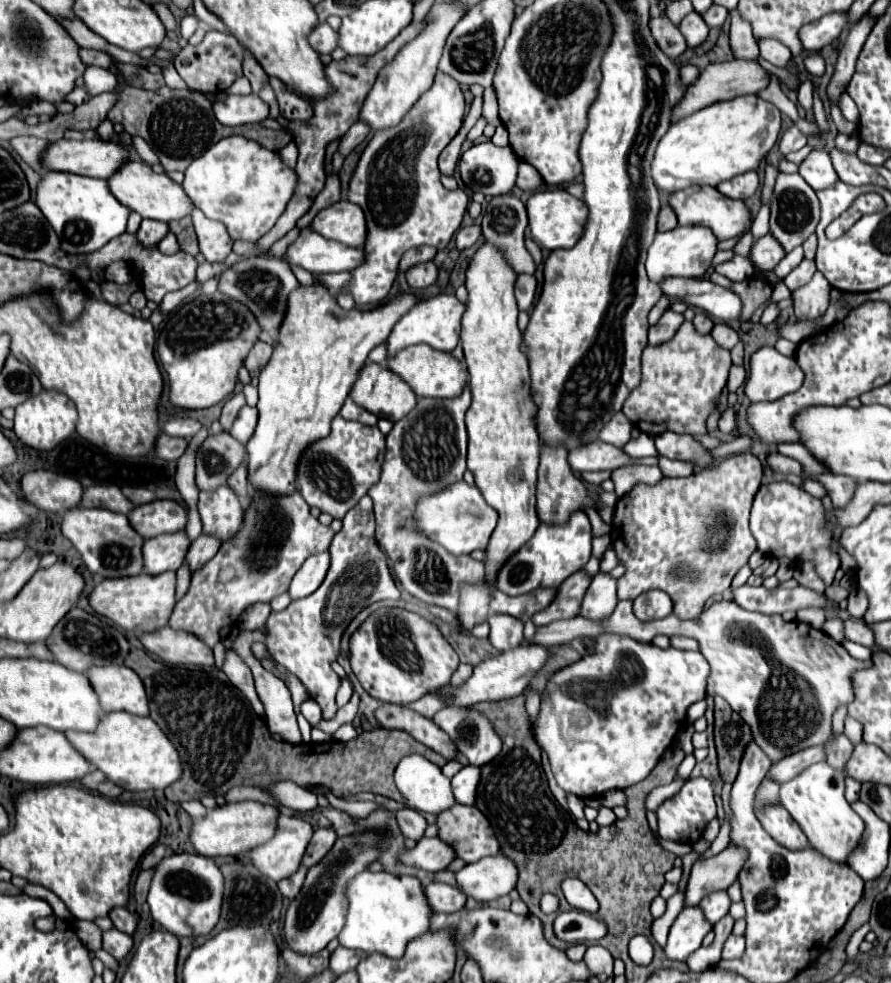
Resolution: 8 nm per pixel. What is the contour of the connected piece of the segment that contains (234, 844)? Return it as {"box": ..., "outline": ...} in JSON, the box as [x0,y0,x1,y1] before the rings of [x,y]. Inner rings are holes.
{"box":[189,801,279,857],"outline":[[[241,801],[241,803],[229,803],[217,809],[211,809],[207,817],[195,819],[189,839],[197,853],[205,857],[217,857],[217,855],[239,855],[247,853],[253,847],[259,847],[261,843],[269,841],[277,831],[277,817],[279,807],[259,803],[259,801]]]}

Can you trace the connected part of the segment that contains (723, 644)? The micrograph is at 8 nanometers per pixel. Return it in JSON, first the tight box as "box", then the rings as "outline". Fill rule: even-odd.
{"box":[521,601,869,761],"outline":[[[619,601],[605,623],[593,623],[581,617],[553,621],[537,627],[535,637],[531,641],[523,639],[521,645],[553,647],[577,637],[593,637],[601,631],[627,635],[641,643],[651,643],[655,635],[693,637],[701,643],[701,653],[711,665],[707,695],[721,695],[731,709],[741,715],[751,727],[753,741],[771,761],[781,761],[785,755],[821,745],[829,739],[835,709],[853,701],[851,673],[869,665],[867,661],[853,659],[841,643],[807,623],[783,621],[781,615],[747,611],[735,601],[715,601],[693,621],[683,621],[675,615],[657,621],[639,621],[631,605],[631,601]],[[773,675],[777,675],[777,685],[767,685]]]}

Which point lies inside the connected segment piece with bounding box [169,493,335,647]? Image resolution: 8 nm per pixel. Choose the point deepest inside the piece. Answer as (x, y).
(278, 534)

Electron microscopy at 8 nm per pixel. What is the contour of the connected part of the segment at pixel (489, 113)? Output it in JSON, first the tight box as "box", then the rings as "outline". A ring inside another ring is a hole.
{"box":[483,87,499,125],"outline":[[[493,87],[485,89],[485,93],[483,93],[483,115],[487,117],[489,123],[499,125],[499,115],[497,115],[497,95],[495,95],[495,89],[493,89]]]}

